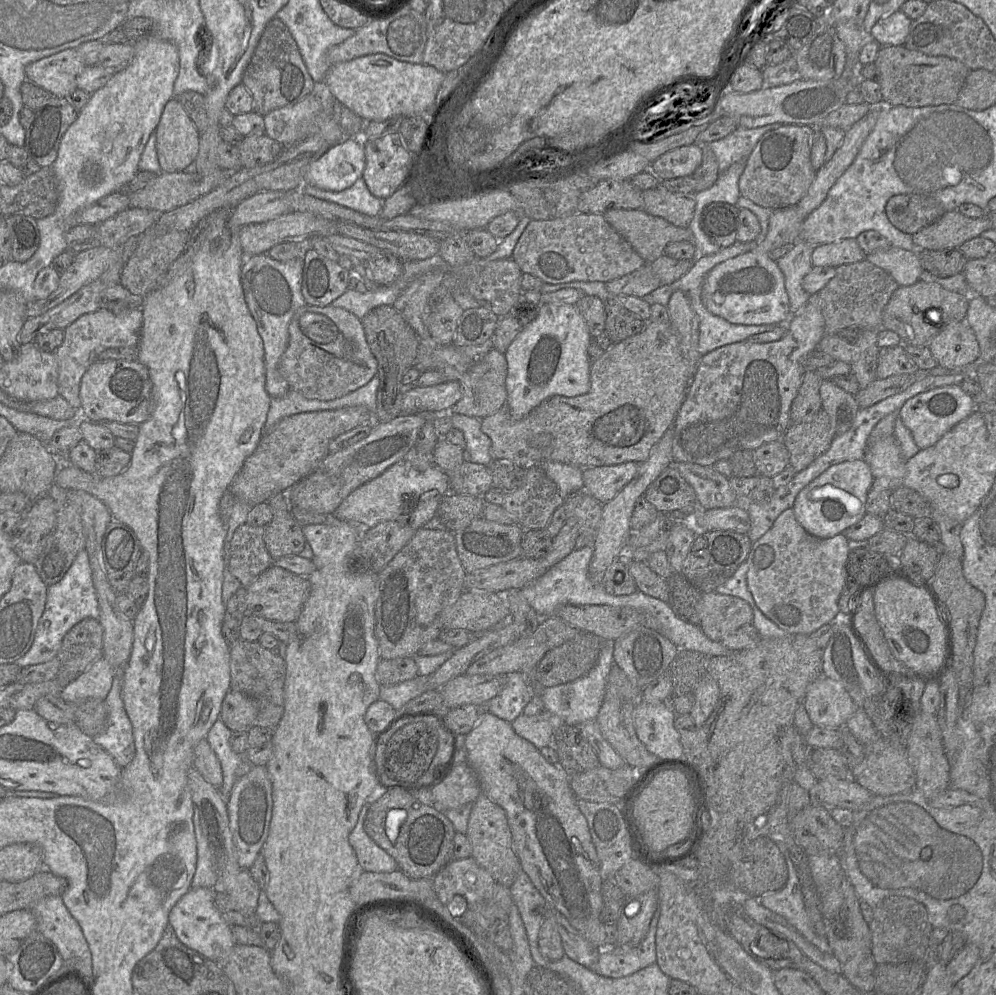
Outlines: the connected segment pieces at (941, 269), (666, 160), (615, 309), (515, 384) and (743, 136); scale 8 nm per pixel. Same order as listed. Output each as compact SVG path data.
M957 248L919 250L918 253L924 271L940 278L962 273L968 260Z
M696 142L664 153L651 164L650 170L660 181L684 177L694 173L702 158L702 145Z
M615 297L605 301L605 312L605 333L613 343L639 334L647 324L647 321L625 308Z
M541 304L537 318L522 328L504 353L507 361L506 406L511 416L521 419L552 396L575 397L587 393L590 389L591 365L587 356L587 348L591 341L592 336L587 324L575 304Z
M773 123L772 126L765 127L765 128L743 128L737 127L735 131L727 135L726 137L712 141L708 143L708 147L713 151L716 161L718 163L719 171L722 172L730 167L732 164L737 162L746 162L748 157L750 156L751 152L753 151L754 147L756 146L759 139L768 131L777 129L782 124L789 124L789 123Z

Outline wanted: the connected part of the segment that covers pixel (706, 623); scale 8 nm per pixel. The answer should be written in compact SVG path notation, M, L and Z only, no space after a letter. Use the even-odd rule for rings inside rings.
M717 592L702 593L696 612L699 628L714 642L721 642L725 636L753 622L753 611L747 602Z

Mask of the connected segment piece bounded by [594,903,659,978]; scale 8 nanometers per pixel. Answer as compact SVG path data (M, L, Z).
M659 903L646 937L635 946L615 945L601 950L595 973L609 978L622 978L656 963L655 937L659 920Z

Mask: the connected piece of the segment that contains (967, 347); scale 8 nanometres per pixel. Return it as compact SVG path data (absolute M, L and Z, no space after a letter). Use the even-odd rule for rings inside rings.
M966 321L950 322L931 340L928 349L938 365L954 370L974 362L979 344Z

